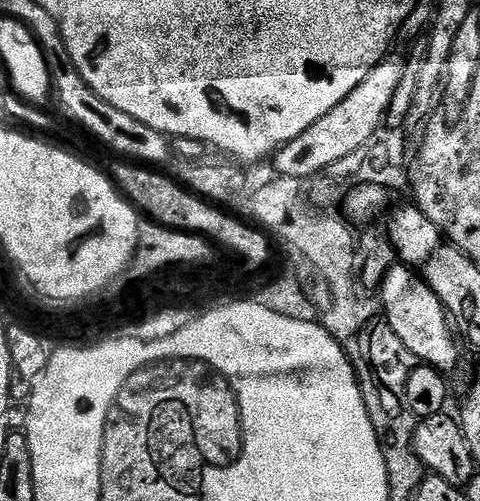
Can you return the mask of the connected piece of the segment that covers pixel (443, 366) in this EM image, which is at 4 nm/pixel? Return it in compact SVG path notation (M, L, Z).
M394 265L389 269L379 285L378 298L390 329L398 333L402 345L406 345L410 353L414 353L417 361L435 367L441 373L449 373L448 371L459 365L460 347L456 344L457 336L454 334L450 316L434 289L430 289L430 285L419 278L412 268Z

